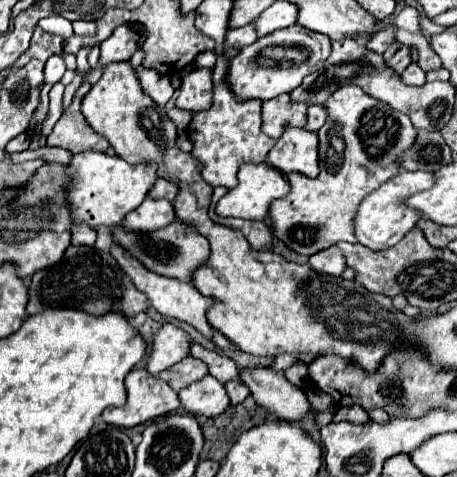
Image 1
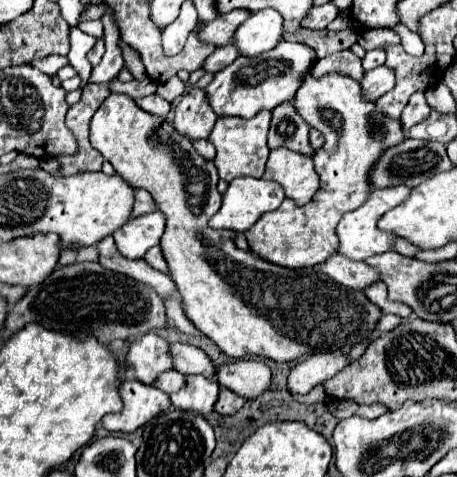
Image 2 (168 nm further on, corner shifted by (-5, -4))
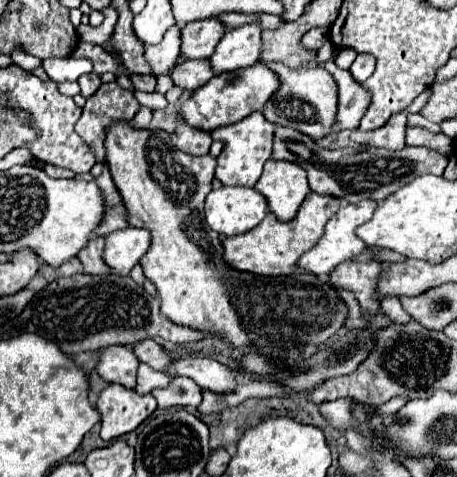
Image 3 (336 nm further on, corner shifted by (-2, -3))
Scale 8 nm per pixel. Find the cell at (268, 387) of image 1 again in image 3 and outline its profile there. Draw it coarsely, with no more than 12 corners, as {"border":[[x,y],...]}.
{"border":[[179,358],[165,370],[203,390],[229,392],[237,372],[211,358]]}

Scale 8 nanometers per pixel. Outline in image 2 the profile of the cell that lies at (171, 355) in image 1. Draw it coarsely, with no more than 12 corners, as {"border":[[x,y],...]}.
{"border":[[156,333],[132,343],[126,361],[146,385],[174,369],[170,343]]}

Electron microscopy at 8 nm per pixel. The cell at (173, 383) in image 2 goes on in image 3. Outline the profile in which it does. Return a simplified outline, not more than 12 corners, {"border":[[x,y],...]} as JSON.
{"border":[[147,364],[137,368],[139,394],[149,394],[153,388],[171,382],[165,372],[153,370]]}

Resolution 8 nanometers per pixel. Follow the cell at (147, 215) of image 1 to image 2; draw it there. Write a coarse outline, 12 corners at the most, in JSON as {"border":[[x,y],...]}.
{"border":[[164,213],[124,223],[114,241],[124,257],[140,259],[160,243]]}

